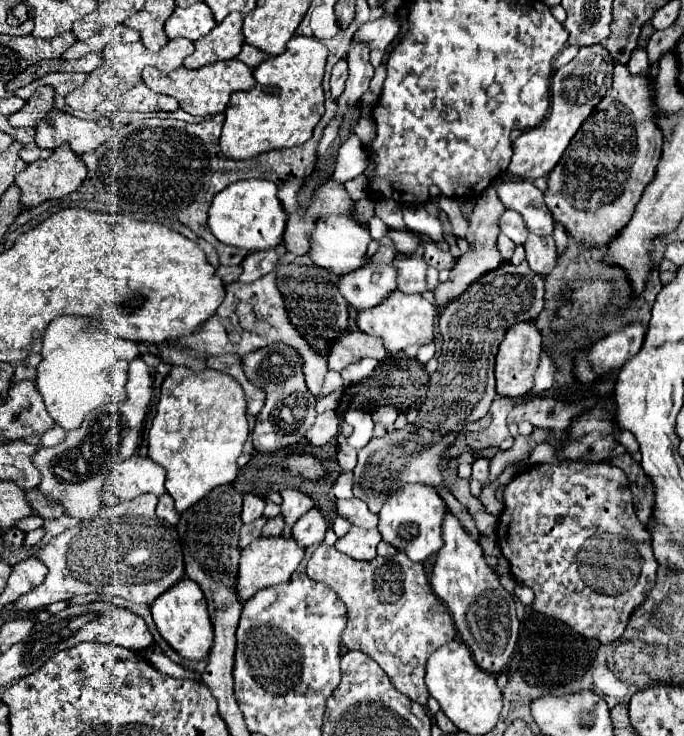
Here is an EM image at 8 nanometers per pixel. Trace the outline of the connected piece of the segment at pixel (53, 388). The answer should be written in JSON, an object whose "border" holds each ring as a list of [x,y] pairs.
{"border":[[[65,315],[55,317],[43,335],[43,361],[37,367],[37,389],[43,395],[49,415],[65,431],[77,429],[89,411],[127,399],[127,367],[139,357],[139,345],[101,331],[93,319]]]}

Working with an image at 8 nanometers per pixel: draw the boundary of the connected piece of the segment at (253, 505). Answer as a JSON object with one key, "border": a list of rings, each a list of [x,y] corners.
{"border":[[[251,493],[243,495],[243,513],[241,513],[243,523],[251,523],[253,519],[261,517],[263,509],[265,509],[265,501],[261,497],[251,495]]]}

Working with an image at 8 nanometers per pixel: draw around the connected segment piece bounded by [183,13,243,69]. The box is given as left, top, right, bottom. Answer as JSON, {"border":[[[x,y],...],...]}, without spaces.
{"border":[[[229,13],[221,23],[213,27],[209,35],[203,35],[197,39],[193,55],[185,59],[187,69],[199,69],[207,63],[213,61],[223,61],[223,59],[233,59],[241,53],[243,45],[243,35],[241,35],[241,25],[243,25],[243,15],[241,13]]]}

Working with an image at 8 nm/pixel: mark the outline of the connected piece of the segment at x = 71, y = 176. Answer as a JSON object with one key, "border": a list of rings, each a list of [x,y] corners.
{"border":[[[61,145],[53,151],[53,155],[49,159],[29,163],[27,169],[15,177],[15,183],[21,187],[21,203],[25,207],[37,207],[43,201],[61,199],[61,197],[77,191],[79,185],[83,183],[85,175],[87,175],[87,169],[85,169],[85,163],[79,159],[79,155],[75,155],[67,145]]]}

